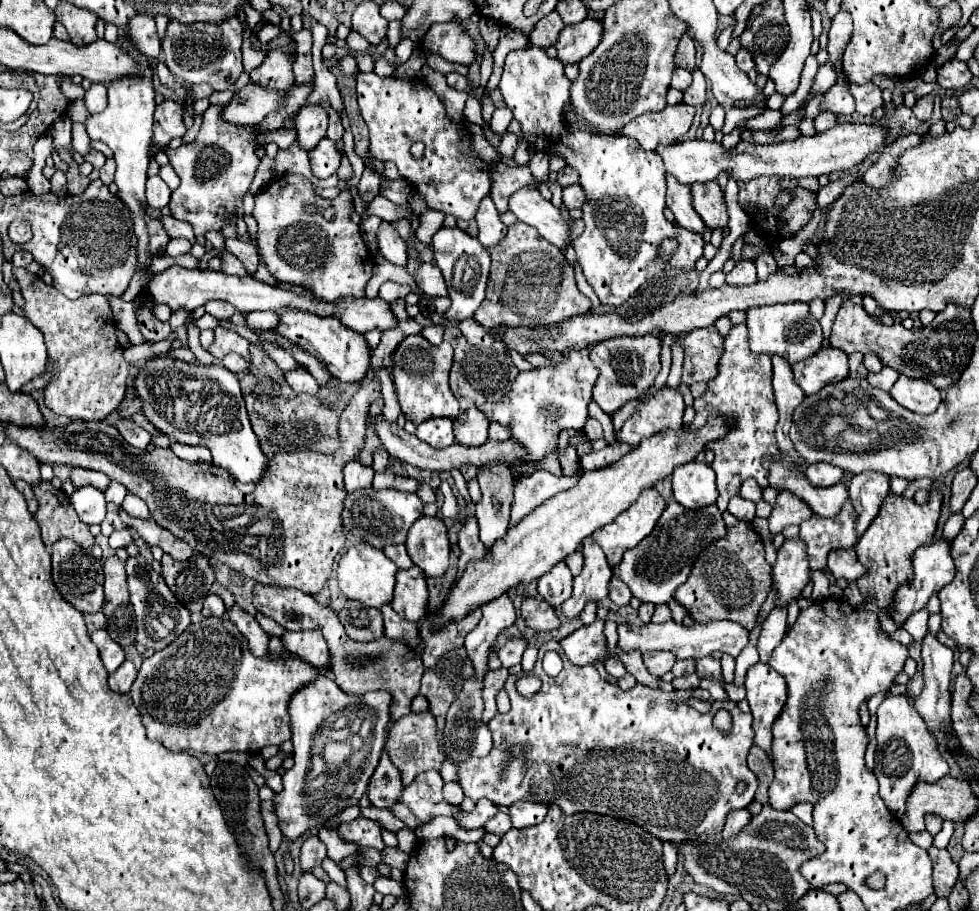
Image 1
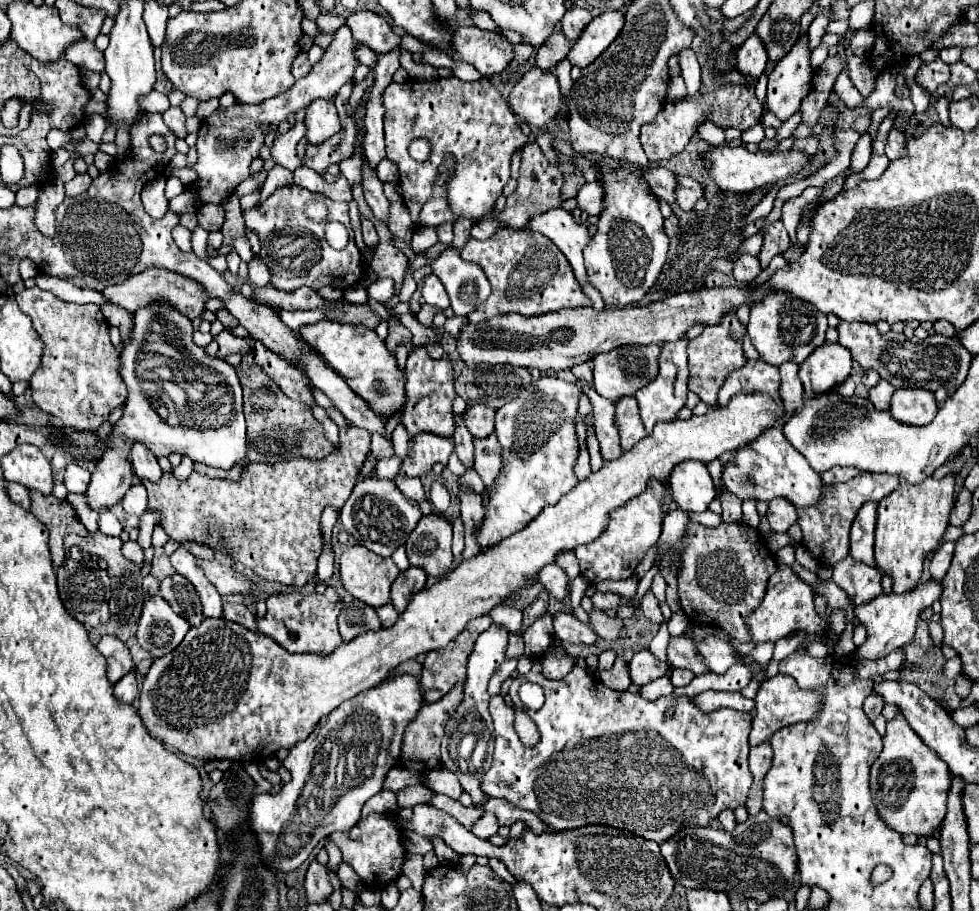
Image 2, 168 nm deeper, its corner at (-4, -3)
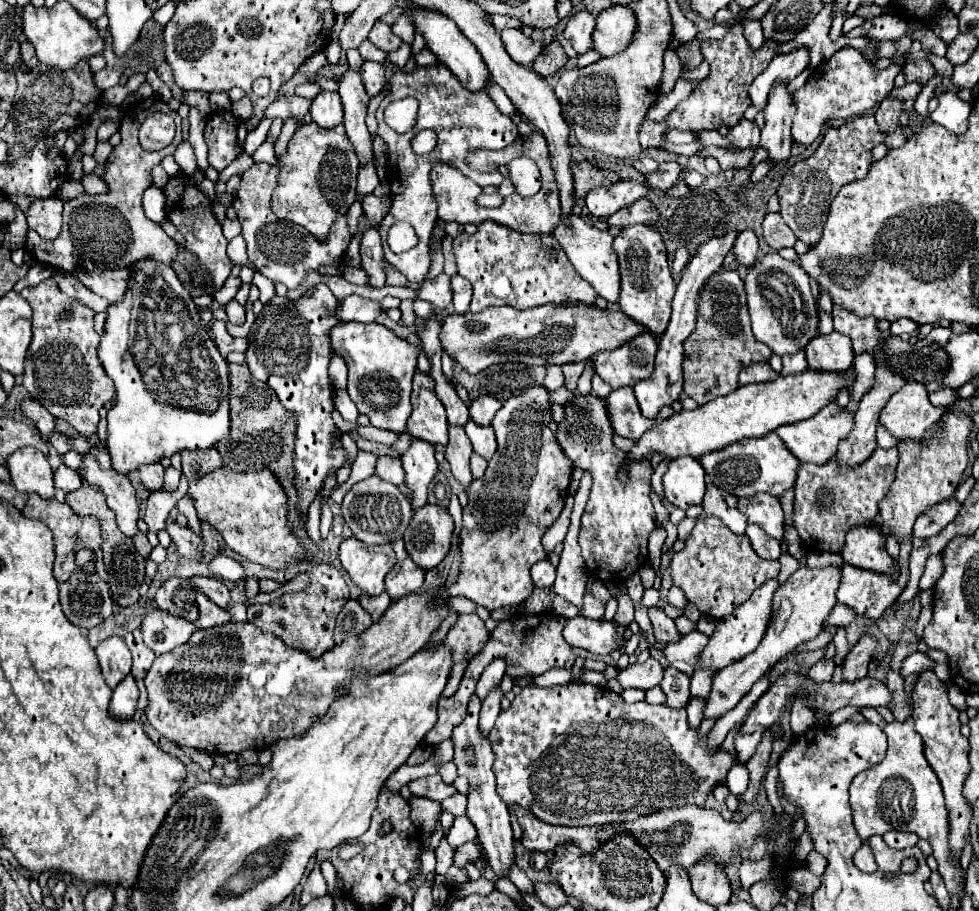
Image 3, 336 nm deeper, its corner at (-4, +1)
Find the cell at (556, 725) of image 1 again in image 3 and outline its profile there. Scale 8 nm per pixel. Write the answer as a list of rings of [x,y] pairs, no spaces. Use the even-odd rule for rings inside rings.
[[[569,682],[563,686],[549,686],[549,688],[539,688],[539,686],[531,684],[531,686],[523,688],[521,694],[515,696],[511,706],[507,710],[499,712],[493,732],[489,732],[489,740],[495,750],[493,770],[495,770],[495,778],[497,778],[497,794],[509,804],[519,804],[523,808],[531,808],[531,812],[539,820],[553,824],[553,826],[601,826],[601,824],[611,824],[611,822],[633,822],[633,820],[637,820],[637,816],[649,816],[649,812],[659,812],[661,808],[679,808],[685,804],[705,806],[707,796],[715,790],[717,784],[723,784],[729,768],[739,764],[735,754],[731,754],[723,748],[711,748],[709,734],[701,736],[697,728],[689,726],[685,708],[675,710],[667,704],[649,704],[649,702],[627,704],[621,694],[617,694],[605,686],[593,686],[593,684],[583,684],[583,682]]]

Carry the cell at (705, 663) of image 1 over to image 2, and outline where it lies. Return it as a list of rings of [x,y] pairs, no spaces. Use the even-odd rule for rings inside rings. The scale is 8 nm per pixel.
[[[681,634],[681,636],[671,636],[669,638],[669,646],[667,646],[667,660],[669,664],[673,664],[675,668],[687,668],[693,674],[705,674],[707,668],[701,660],[701,656],[695,650],[695,644],[691,644],[691,640]]]

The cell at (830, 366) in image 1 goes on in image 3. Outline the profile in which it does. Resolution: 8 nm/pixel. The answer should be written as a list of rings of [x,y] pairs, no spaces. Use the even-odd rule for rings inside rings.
[[[839,332],[809,340],[809,344],[805,346],[805,354],[807,368],[819,372],[843,372],[853,364],[855,358],[851,350],[851,338]]]

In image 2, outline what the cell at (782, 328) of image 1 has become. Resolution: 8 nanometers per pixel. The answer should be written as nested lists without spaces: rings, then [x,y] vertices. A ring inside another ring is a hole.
[[[771,290],[769,294],[765,294],[759,302],[751,306],[747,332],[749,332],[753,346],[761,354],[763,362],[779,366],[783,362],[793,360],[801,364],[817,346],[825,342],[827,316],[823,312],[817,312],[813,304],[795,298],[791,292]]]

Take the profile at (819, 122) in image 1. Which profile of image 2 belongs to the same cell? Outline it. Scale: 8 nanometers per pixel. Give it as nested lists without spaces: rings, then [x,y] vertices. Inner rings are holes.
[[[809,136],[809,138],[803,138],[803,140],[797,140],[791,150],[799,150],[803,152],[805,156],[813,156],[817,152],[817,146],[819,146],[819,136]]]

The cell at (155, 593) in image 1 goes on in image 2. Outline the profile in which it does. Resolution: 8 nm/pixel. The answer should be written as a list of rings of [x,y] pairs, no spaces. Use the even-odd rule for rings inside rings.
[[[151,596],[143,606],[137,640],[153,658],[159,658],[173,652],[189,628],[189,622],[177,616],[161,596]]]

